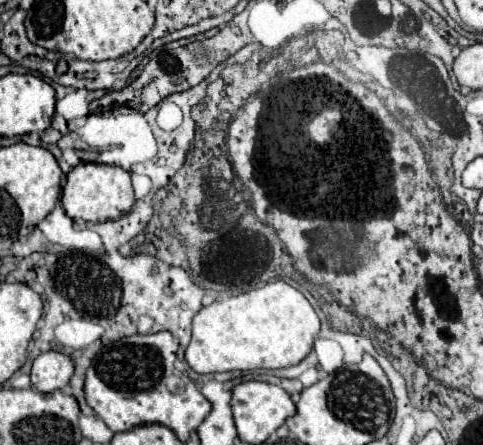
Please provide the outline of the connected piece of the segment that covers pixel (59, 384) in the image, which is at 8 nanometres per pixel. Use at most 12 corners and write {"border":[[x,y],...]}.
{"border":[[50,350],[34,360],[30,380],[38,392],[68,384],[72,360]]}

